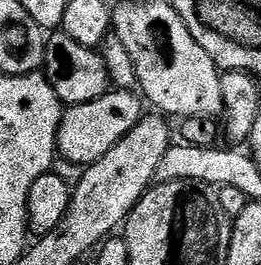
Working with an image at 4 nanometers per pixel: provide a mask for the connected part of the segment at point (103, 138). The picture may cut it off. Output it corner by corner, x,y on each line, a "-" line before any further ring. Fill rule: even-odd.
111,90
92,102
69,105
63,111
58,127
58,152
61,159
89,166
104,158
104,154
108,154
108,150
112,150
120,138
128,135
141,122
144,115
141,103
143,101
134,92

